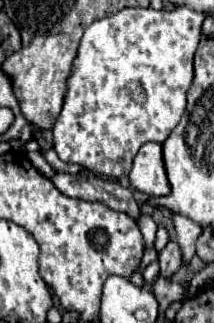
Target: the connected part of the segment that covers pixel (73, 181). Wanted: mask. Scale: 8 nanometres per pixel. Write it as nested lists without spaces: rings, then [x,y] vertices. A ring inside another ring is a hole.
[[[88,171],[78,173],[78,175],[54,173],[50,177],[50,181],[66,197],[82,199],[82,201],[102,201],[114,211],[128,213],[134,219],[140,217],[138,203],[134,201],[130,189],[122,187],[118,181],[102,179],[102,177],[98,177],[94,173],[88,173]]]

